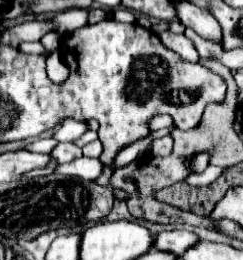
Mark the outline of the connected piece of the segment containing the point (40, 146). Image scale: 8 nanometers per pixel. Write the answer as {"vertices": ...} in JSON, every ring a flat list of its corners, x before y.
{"vertices":[[46,138,46,140,36,140,36,142,32,142,32,144,26,144,24,150,30,150,30,152,44,152,44,154,48,154,54,146,56,146,56,140]]}

